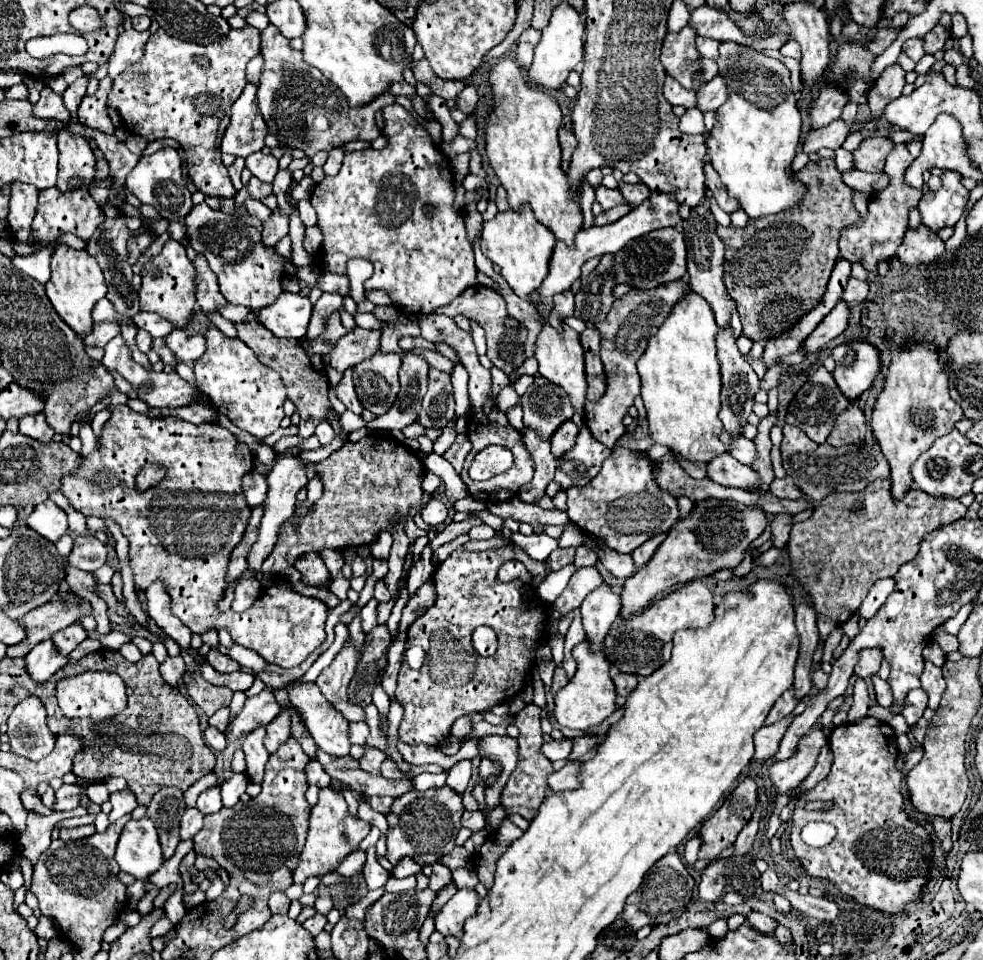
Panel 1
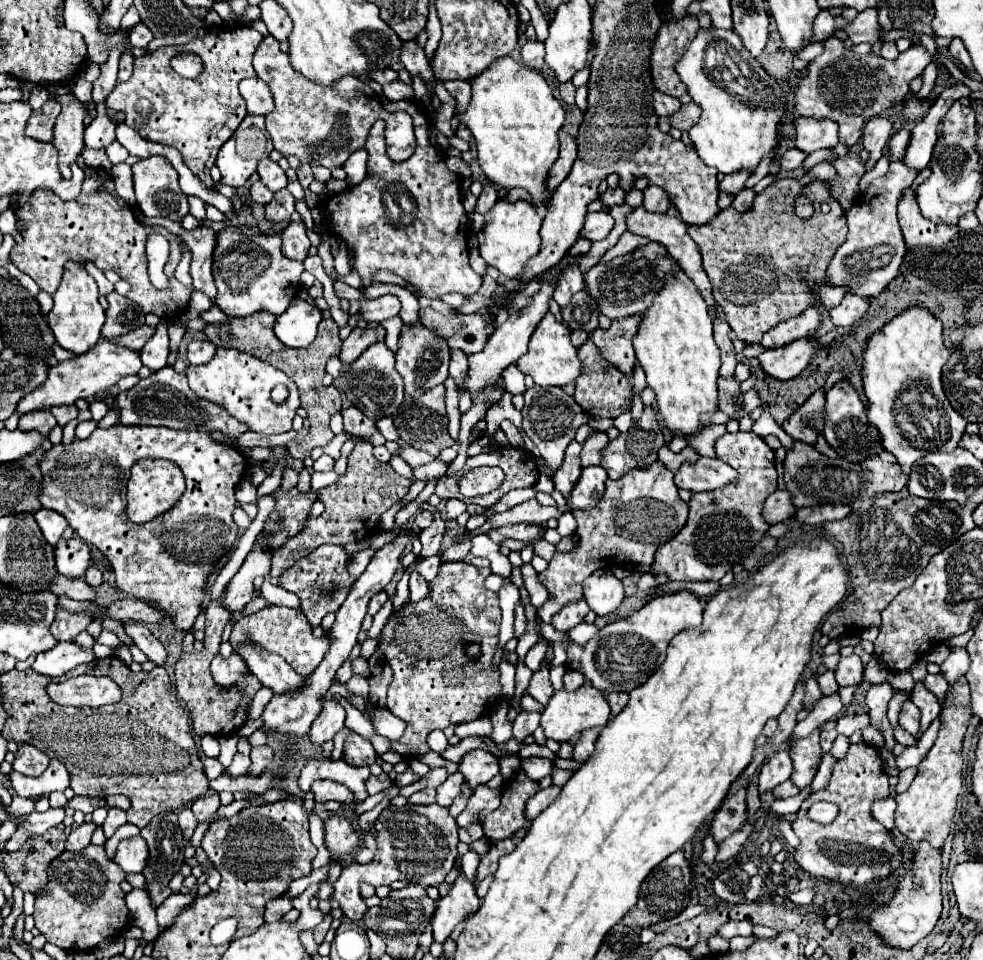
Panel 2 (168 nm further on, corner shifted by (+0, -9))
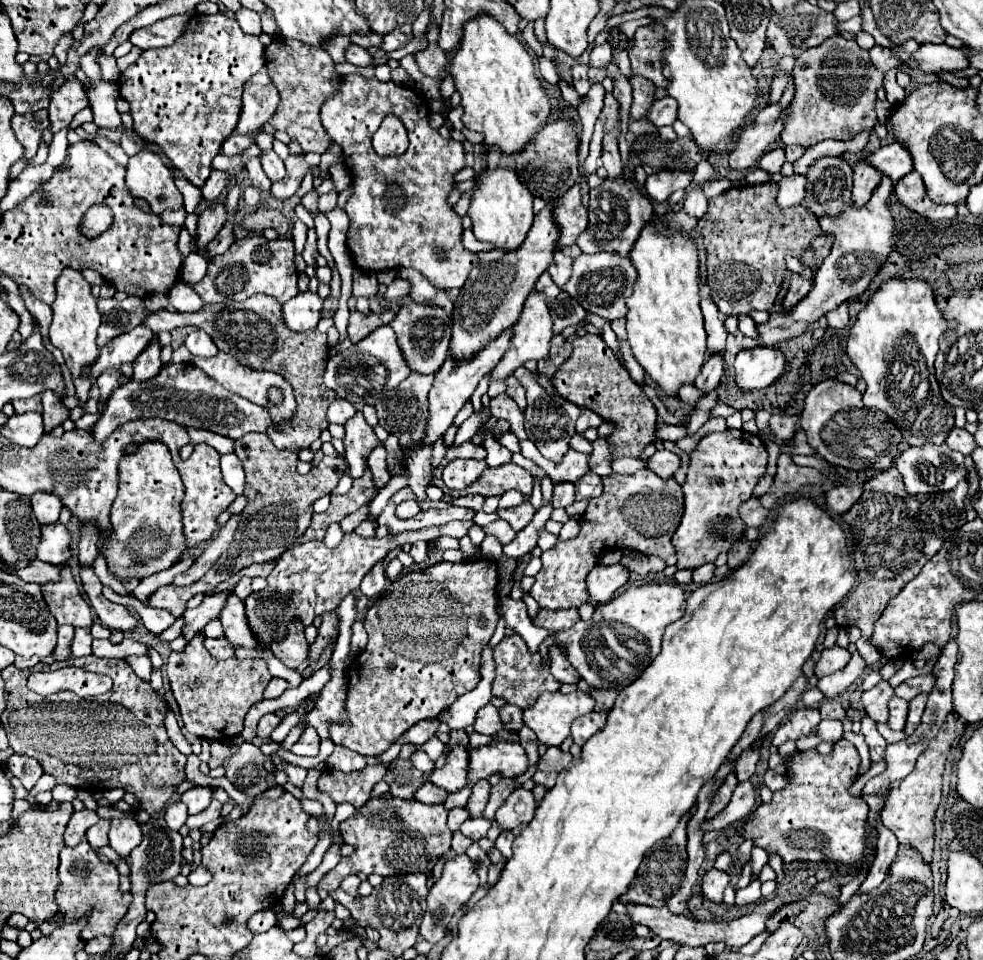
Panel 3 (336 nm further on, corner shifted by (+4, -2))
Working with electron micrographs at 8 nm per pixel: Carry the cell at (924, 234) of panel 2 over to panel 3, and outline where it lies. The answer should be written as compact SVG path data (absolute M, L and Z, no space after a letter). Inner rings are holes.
M911 171L909 175L901 177L897 181L895 193L899 197L899 201L909 207L911 211L917 211L919 215L931 219L931 221L939 221L939 219L953 219L955 217L955 207L953 205L943 205L943 203L933 203L927 193L925 193L925 185L921 175L917 175L917 171Z

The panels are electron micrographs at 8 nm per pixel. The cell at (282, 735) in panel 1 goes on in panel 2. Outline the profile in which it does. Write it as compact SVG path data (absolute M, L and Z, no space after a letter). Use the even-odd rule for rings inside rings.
M259 746L251 750L251 768L249 768L249 776L259 776L269 764L271 764L271 756L275 756L275 750L271 746Z

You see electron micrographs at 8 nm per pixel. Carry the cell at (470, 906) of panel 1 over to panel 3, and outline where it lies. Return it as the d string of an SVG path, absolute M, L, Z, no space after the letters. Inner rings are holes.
M465 853L463 855L455 855L453 859L445 861L439 881L433 883L433 887L429 889L429 895L427 895L427 911L423 915L421 929L419 929L421 937L425 941L429 941L429 943L441 941L445 937L445 927L451 921L453 913L471 899L471 895L477 891L477 887L479 887L479 877L475 873L475 867L473 867L471 859Z

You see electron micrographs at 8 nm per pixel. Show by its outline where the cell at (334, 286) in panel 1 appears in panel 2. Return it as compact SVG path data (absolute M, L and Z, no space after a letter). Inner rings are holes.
M385 294L375 300L365 296L359 300L359 304L361 304L361 308L357 312L357 318L365 320L365 322L381 322L381 320L397 316L401 310L401 302L391 294Z

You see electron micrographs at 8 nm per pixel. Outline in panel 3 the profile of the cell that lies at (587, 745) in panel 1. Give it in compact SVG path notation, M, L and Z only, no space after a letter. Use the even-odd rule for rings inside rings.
M589 713L589 715L583 715L579 719L573 721L573 727L571 727L571 737L577 745L583 745L589 737L593 737L595 733L599 733L603 729L607 721L607 713Z

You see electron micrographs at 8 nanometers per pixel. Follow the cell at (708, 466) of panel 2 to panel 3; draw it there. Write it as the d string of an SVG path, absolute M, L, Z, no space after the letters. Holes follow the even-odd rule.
M663 449L663 451L657 451L649 461L647 461L647 469L651 469L653 473L657 473L659 477L663 479L669 479L673 477L673 473L679 469L681 461L675 453Z

